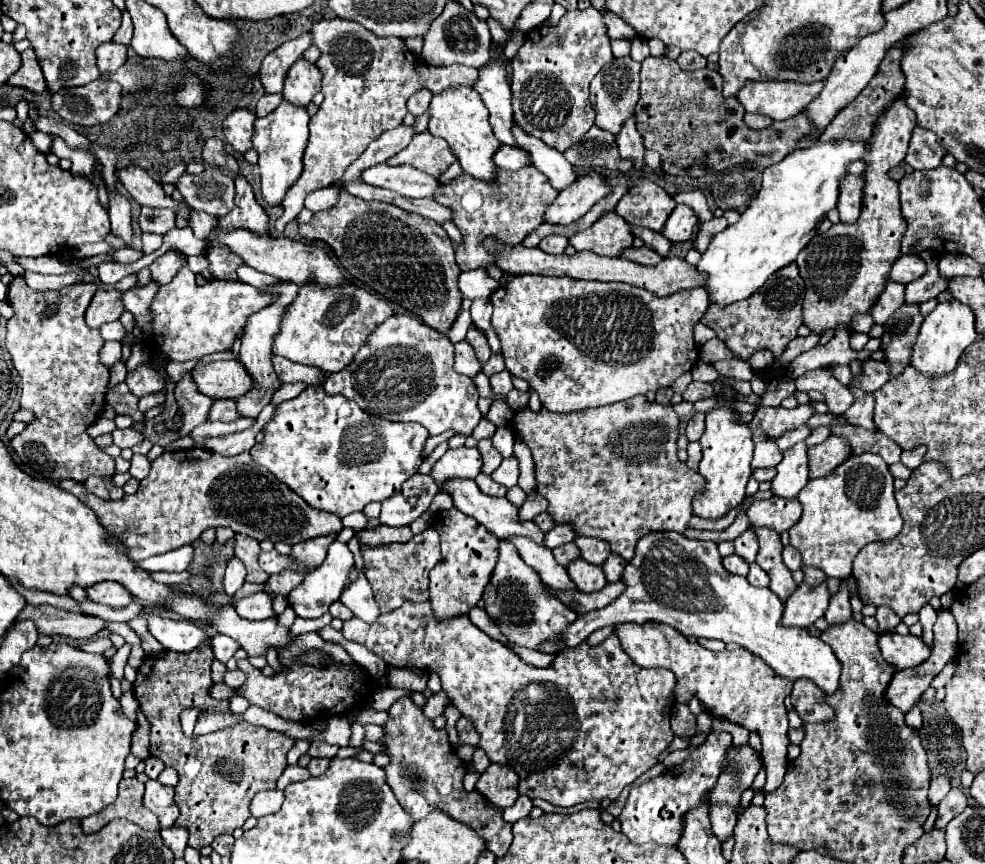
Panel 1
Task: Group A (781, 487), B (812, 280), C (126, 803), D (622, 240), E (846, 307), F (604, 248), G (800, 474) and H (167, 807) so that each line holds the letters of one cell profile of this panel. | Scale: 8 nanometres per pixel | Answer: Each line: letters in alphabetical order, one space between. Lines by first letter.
A G
B E
C
D F
H

